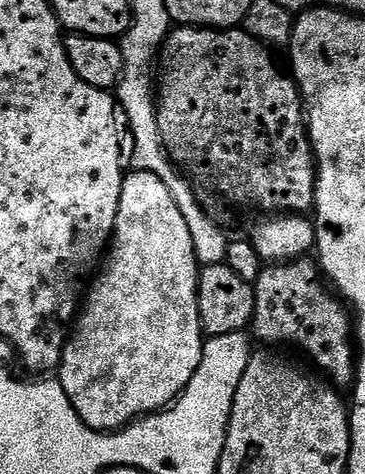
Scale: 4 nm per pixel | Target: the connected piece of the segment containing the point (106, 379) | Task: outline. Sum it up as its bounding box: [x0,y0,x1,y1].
[56,170,204,431]

